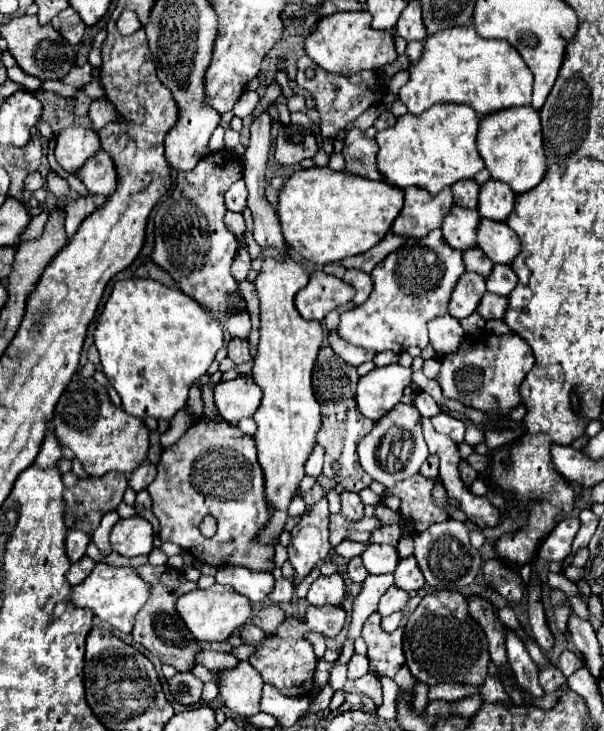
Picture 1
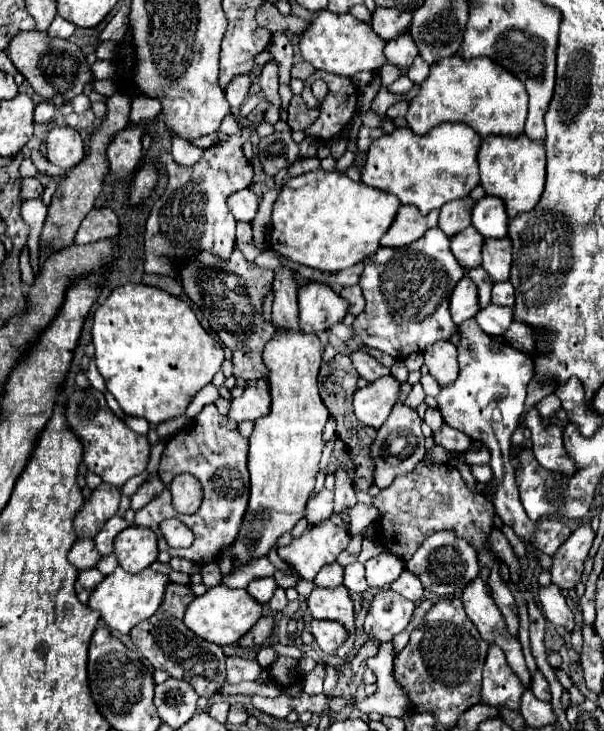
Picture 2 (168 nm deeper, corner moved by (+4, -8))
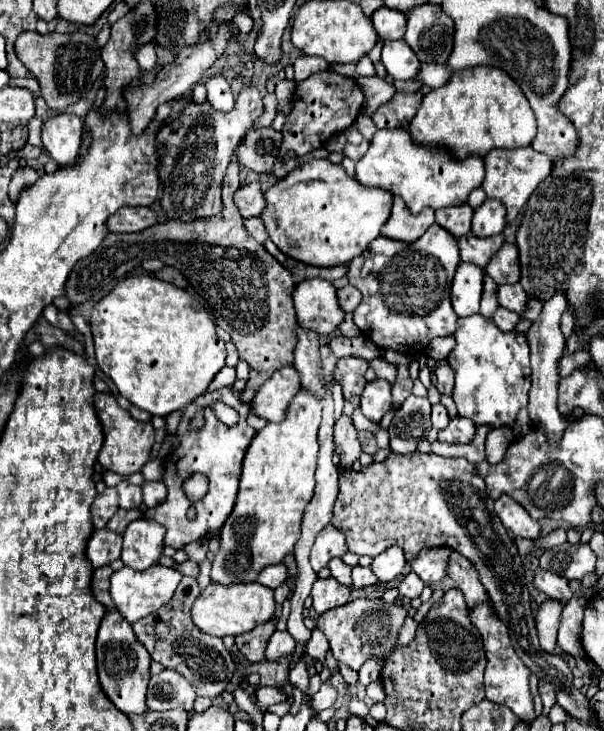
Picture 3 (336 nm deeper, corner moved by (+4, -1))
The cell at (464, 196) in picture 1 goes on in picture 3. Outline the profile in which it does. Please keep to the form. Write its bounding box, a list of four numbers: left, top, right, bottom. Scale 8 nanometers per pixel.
[435,203,473,237]

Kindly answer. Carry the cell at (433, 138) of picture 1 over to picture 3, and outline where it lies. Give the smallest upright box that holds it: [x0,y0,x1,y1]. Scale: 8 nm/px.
[357,129,483,213]

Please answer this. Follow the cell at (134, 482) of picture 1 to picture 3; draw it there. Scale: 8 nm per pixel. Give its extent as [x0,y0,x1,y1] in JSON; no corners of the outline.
[141,481,167,507]

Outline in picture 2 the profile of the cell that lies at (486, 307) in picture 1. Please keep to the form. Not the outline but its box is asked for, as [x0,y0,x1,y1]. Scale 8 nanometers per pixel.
[475,304,513,336]

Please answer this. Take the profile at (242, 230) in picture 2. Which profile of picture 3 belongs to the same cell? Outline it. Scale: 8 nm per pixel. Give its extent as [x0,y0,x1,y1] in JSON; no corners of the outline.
[245,217,269,243]

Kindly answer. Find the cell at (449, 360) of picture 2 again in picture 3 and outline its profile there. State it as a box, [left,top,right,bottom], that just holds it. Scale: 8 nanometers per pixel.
[433,359,455,395]

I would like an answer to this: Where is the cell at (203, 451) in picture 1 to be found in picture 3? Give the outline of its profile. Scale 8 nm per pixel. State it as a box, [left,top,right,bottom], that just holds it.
[143,387,255,549]

